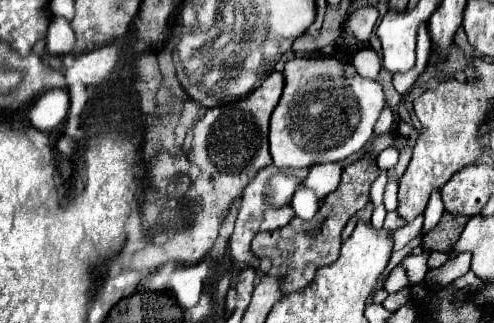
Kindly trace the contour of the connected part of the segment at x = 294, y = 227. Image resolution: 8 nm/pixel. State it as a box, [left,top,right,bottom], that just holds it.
[251,156,379,294]

